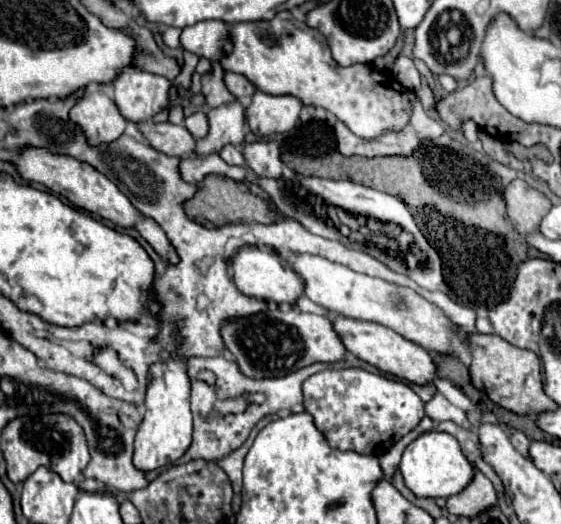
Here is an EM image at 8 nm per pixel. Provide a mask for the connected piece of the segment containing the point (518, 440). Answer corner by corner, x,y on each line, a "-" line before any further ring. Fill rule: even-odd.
514,431
514,433
510,435
510,443
512,443
524,457
528,457
528,445
530,445
530,441
528,441
528,437
526,437
522,431

